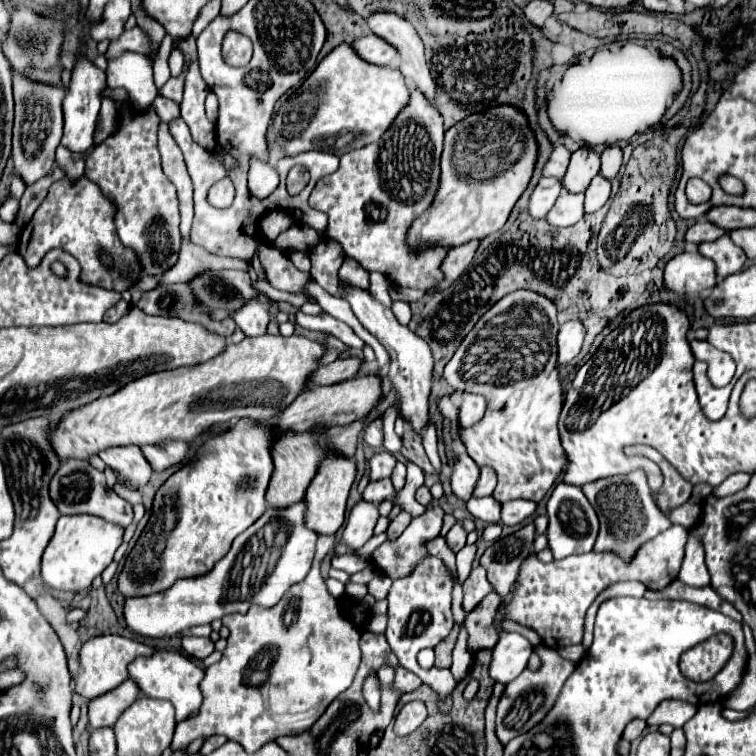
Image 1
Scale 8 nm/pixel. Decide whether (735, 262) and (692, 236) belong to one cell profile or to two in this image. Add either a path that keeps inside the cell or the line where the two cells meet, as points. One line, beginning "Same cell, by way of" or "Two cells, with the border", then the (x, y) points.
Two cells, with the border (694, 247), (696, 247), (699, 243), (716, 241), (717, 239), (719, 239), (719, 237), (723, 237), (723, 235), (728, 234)

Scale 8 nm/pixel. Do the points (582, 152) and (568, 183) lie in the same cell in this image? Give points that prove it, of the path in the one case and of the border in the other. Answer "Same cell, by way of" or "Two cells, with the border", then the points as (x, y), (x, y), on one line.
Same cell, by way of (580, 168)

